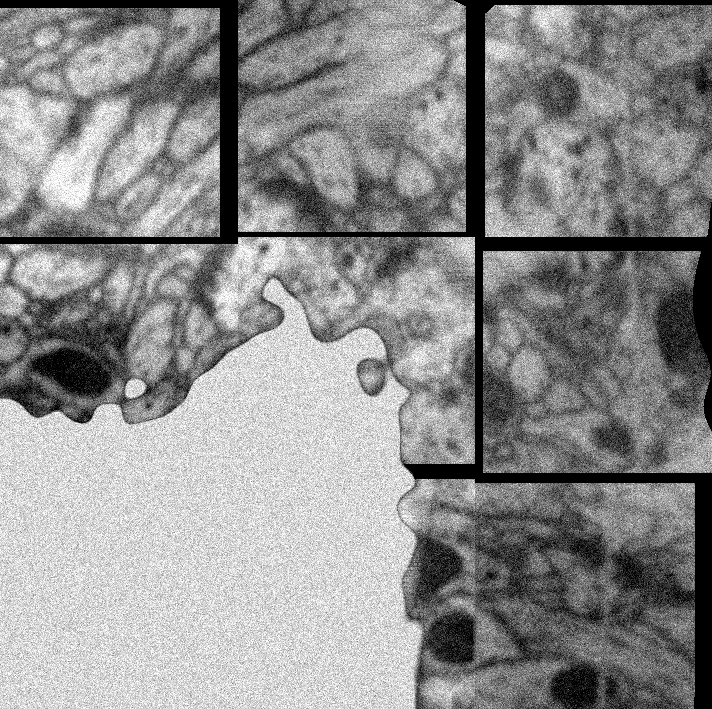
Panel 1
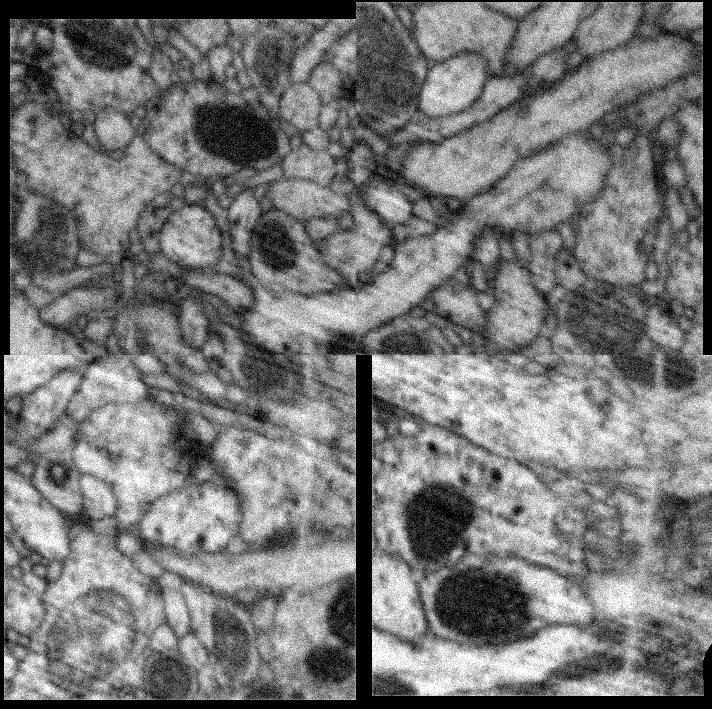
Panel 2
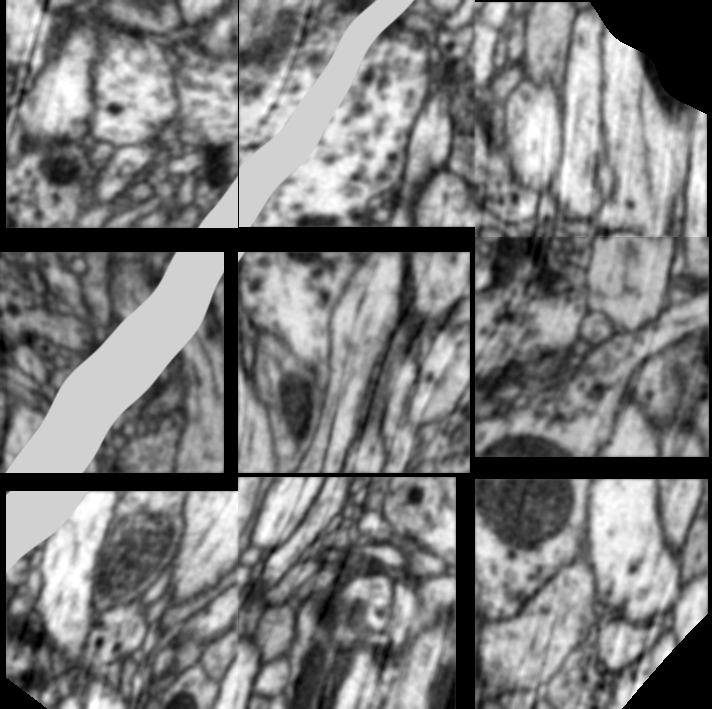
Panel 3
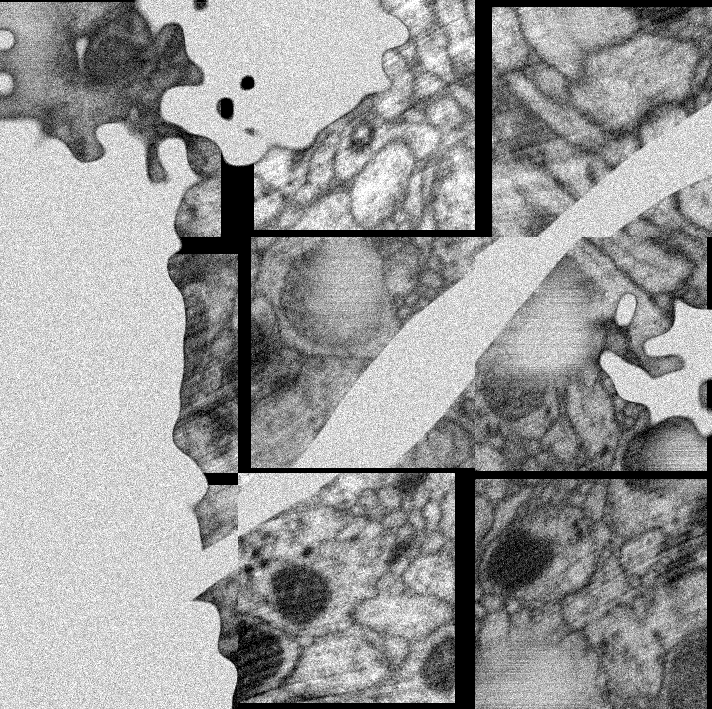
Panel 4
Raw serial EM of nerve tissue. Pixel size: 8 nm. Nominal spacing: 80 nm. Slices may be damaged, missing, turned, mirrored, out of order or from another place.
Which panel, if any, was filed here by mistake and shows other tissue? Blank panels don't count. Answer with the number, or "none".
3

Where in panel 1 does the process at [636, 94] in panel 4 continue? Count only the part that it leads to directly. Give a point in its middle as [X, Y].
[20, 121]

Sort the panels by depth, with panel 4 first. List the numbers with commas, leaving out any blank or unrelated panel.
4, 2, 1

